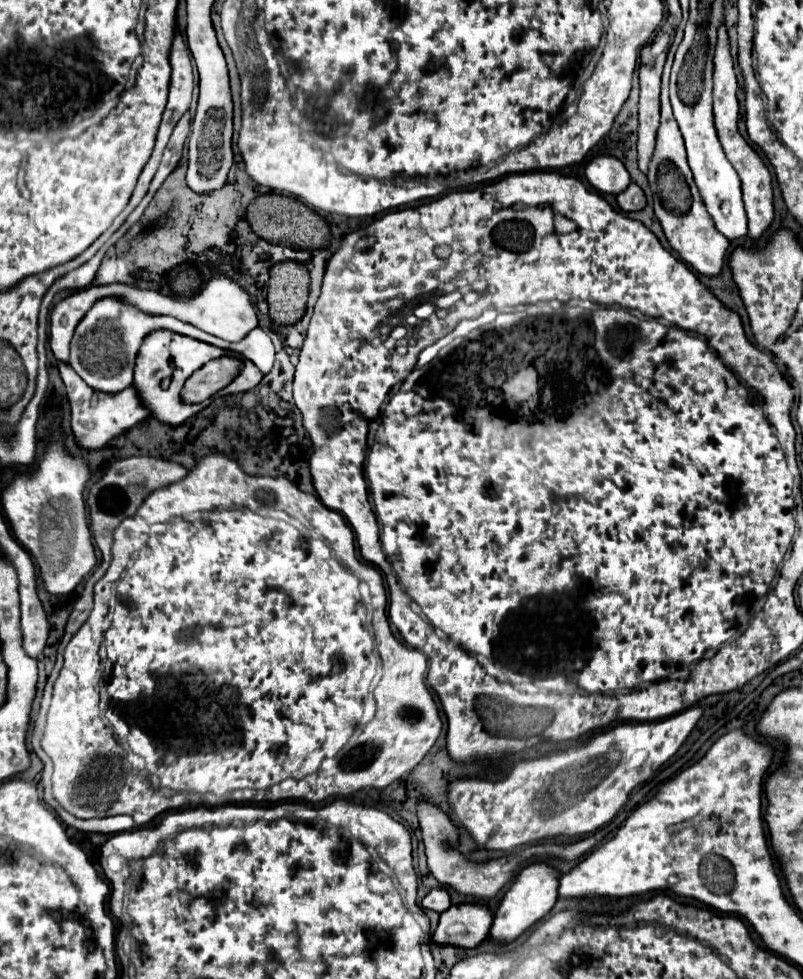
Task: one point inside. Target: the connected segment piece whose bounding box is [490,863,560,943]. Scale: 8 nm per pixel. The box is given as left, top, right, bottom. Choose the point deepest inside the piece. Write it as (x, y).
(535, 890)

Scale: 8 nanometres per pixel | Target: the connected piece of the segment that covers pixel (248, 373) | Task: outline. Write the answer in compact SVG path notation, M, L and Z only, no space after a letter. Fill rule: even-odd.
M244 360L238 376L226 388L219 391L219 396L250 391L262 381L262 372L249 360Z

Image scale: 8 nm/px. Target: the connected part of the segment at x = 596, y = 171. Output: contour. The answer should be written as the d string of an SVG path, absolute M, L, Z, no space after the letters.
M598 155L586 165L586 179L600 193L618 195L630 183L630 175L614 155Z

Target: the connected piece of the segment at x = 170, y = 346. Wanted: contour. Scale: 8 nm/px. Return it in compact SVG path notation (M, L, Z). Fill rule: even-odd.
M154 329L154 333L146 335L146 341L142 343L142 349L138 351L136 365L134 365L134 387L138 389L142 403L152 411L154 417L158 417L160 421L168 425L180 425L188 417L196 415L200 409L210 405L213 399L206 399L198 405L184 403L180 397L184 381L188 379L188 375L194 373L194 369L200 369L210 359L222 357L222 355L226 355L226 351L214 345L202 343L192 337L182 337L180 333L170 333L168 329ZM170 361L174 361L174 367L176 367L172 377L170 377Z

